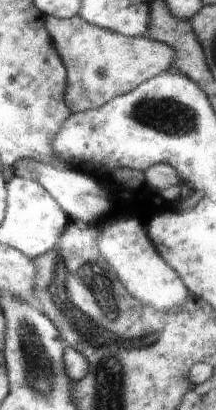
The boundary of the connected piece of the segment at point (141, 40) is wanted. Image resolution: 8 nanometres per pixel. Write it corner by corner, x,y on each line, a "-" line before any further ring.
78,16
72,19
48,17
46,29
58,55
64,61
64,67
68,69
68,91
64,91
64,99
72,113
102,107
106,101
130,93
142,82
170,67
172,51
166,43
150,41
146,37
124,37
112,31
102,31
94,25
84,23

